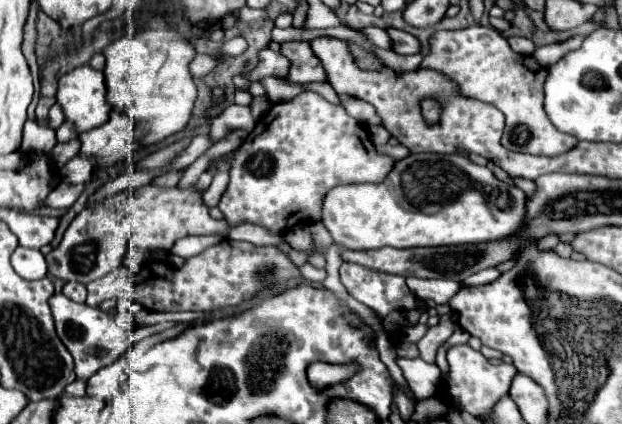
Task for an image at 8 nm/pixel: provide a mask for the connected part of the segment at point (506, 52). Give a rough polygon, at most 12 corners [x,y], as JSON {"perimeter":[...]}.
{"perimeter":[[493,27],[435,31],[419,69],[495,105],[503,147],[561,155],[579,139],[543,109],[547,69]]}

